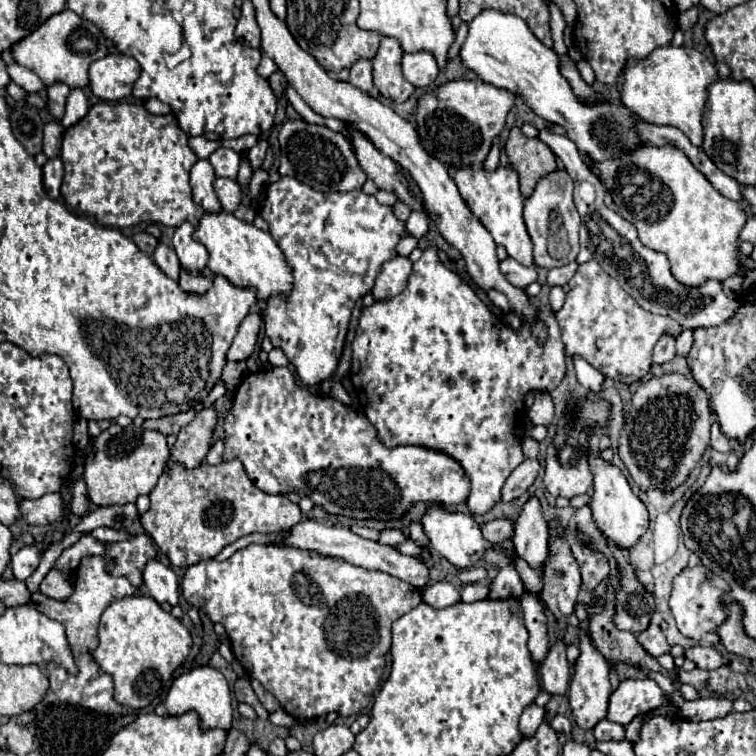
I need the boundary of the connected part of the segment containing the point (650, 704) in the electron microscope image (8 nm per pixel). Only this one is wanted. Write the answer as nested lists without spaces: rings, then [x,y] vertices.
[[[650,677],[644,679],[626,679],[610,695],[608,719],[620,725],[628,725],[634,717],[650,713],[668,705],[666,693]]]

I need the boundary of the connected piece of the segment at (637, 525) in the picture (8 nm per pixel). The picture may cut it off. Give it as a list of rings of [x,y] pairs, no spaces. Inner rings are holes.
[[[590,451],[590,469],[594,473],[594,489],[592,489],[592,501],[590,501],[594,523],[602,531],[602,535],[606,535],[608,543],[630,551],[648,529],[648,511],[644,503],[638,499],[638,495],[632,493],[622,471],[614,465],[604,463],[598,457],[598,453],[592,453],[592,451]]]

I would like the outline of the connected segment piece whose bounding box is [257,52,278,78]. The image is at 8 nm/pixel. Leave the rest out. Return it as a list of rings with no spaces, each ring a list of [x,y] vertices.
[[[262,52],[260,63],[257,67],[257,72],[263,78],[268,78],[278,67],[274,61]]]

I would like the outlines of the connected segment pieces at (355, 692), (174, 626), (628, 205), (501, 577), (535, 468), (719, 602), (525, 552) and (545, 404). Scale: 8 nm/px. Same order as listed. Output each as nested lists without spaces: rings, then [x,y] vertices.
[[[254,543],[236,551],[226,561],[208,559],[188,567],[182,579],[182,595],[190,605],[204,611],[212,623],[226,627],[234,657],[242,663],[244,671],[258,679],[296,721],[328,713],[342,717],[358,715],[370,703],[380,683],[386,653],[392,645],[390,625],[422,601],[420,589],[388,573],[366,571],[344,559],[312,551]]]
[[[132,595],[124,597],[120,601],[114,601],[100,617],[100,627],[98,627],[98,647],[90,651],[98,667],[112,675],[114,679],[114,699],[120,705],[132,707],[132,709],[144,709],[148,707],[154,699],[162,699],[164,693],[170,687],[172,673],[184,663],[192,649],[192,635],[188,629],[170,613],[166,613],[152,597],[148,595]]]
[[[638,145],[618,157],[592,161],[590,171],[612,193],[614,209],[636,225],[640,241],[668,255],[672,275],[688,287],[708,279],[724,281],[738,271],[738,233],[746,223],[742,207],[720,195],[678,147]]]
[[[508,563],[504,569],[500,569],[500,573],[496,575],[496,579],[492,581],[492,591],[488,597],[492,599],[518,599],[524,593],[524,585],[522,579],[518,575],[518,571],[514,569],[512,563]]]
[[[524,459],[508,477],[508,481],[504,483],[502,489],[502,501],[512,501],[518,499],[520,495],[524,495],[528,491],[528,487],[534,483],[534,479],[540,473],[540,463],[538,459]]]
[[[702,565],[694,567],[694,569],[684,569],[676,579],[674,579],[674,589],[672,589],[672,595],[670,595],[670,609],[672,609],[672,615],[676,619],[676,625],[678,625],[678,631],[688,637],[688,639],[700,639],[702,635],[710,633],[716,629],[716,625],[720,625],[724,619],[726,619],[726,613],[724,613],[724,599],[726,601],[732,601],[728,595],[728,585],[724,579],[720,577],[712,577],[708,579],[708,569],[704,569]]]
[[[538,499],[526,501],[516,523],[512,543],[516,555],[524,559],[536,573],[540,573],[548,559],[548,525],[542,517]]]
[[[540,393],[534,403],[528,409],[528,419],[534,425],[544,425],[550,427],[552,419],[554,419],[554,405],[552,405],[552,397],[550,393]]]

